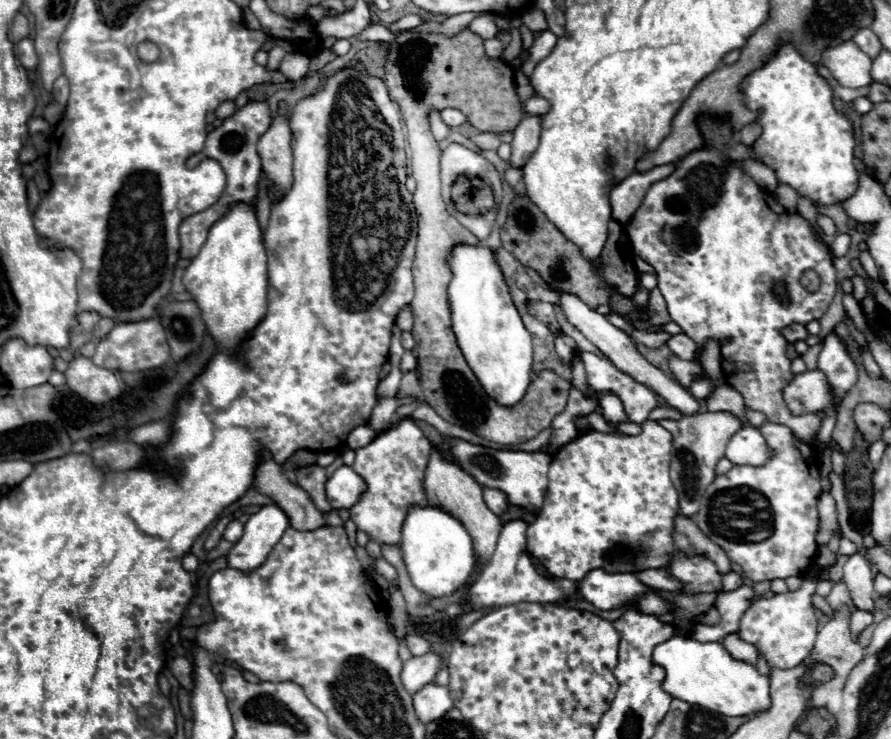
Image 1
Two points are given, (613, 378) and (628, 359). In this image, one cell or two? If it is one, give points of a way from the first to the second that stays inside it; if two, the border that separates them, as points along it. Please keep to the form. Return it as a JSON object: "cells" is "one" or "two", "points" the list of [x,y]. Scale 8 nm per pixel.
{"cells":"two","points":[[604,356],[618,370],[625,372],[636,380],[637,383],[643,384],[657,395]]}

